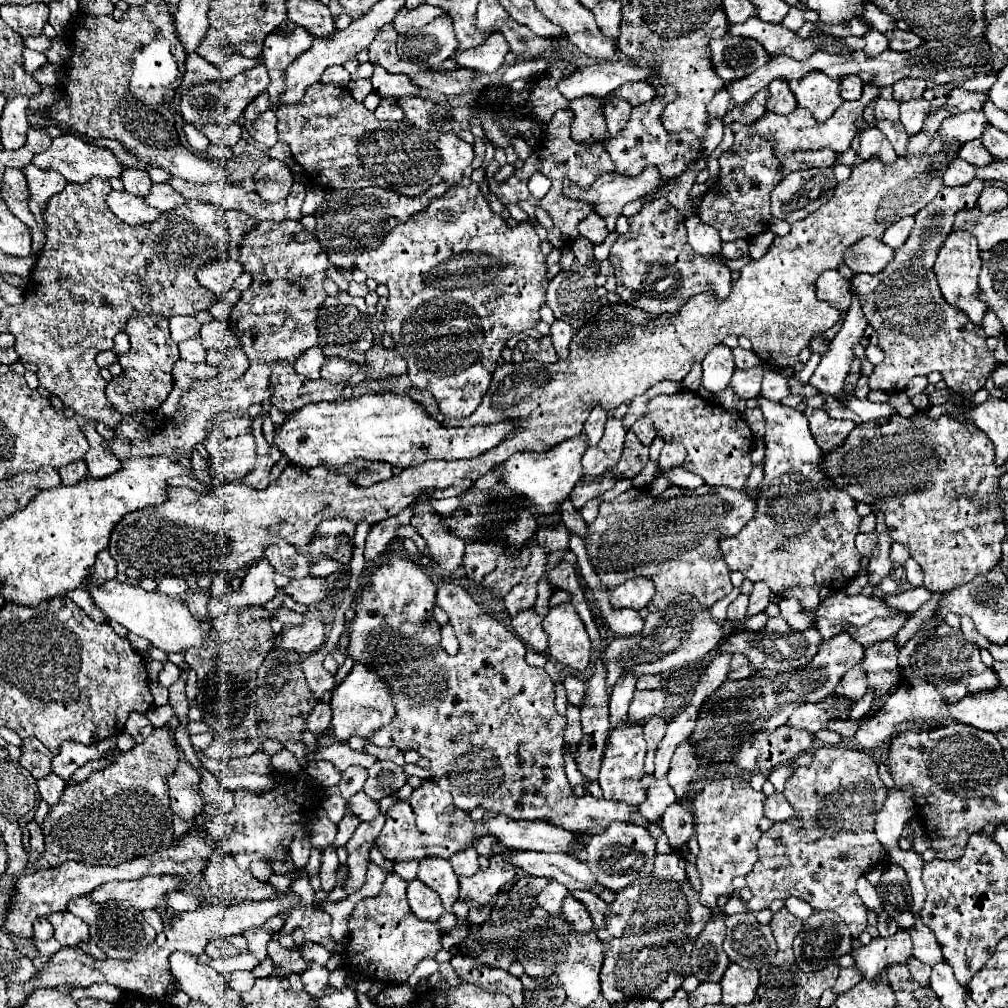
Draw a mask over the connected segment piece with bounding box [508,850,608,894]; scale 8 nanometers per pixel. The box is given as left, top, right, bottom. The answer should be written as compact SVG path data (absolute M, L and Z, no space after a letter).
M512 852L508 858L518 868L530 872L532 876L554 878L564 884L568 890L590 890L594 894L602 894L608 888L602 888L594 880L590 866L568 854L544 854L544 852Z

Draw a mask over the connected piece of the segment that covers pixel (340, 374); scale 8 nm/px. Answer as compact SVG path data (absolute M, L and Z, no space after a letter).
M326 358L322 364L322 378L336 382L336 384L346 384L348 378L358 372L358 364L342 358Z

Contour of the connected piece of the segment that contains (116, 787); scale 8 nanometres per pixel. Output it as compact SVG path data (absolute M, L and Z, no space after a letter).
M162 726L152 732L142 744L134 746L128 752L118 754L114 764L92 772L84 782L66 786L62 800L50 808L42 832L46 842L44 858L50 866L60 866L68 860L78 860L84 864L122 864L138 856L148 856L164 846L168 846L174 838L172 830L172 810L168 802L168 784L166 778L178 766L178 748L176 740L168 726Z

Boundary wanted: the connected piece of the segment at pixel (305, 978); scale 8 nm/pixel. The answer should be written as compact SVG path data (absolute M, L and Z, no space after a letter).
M310 962L308 970L300 974L302 976L302 984L304 984L304 990L314 996L314 998L322 998L324 996L324 990L328 988L328 976L330 972L314 962Z

